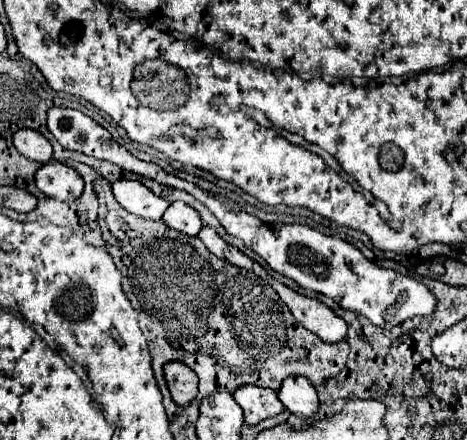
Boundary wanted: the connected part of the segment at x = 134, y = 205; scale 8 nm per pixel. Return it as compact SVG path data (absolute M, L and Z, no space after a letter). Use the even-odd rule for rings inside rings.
M119 179L111 183L113 195L119 201L123 209L129 213L143 217L143 219L153 219L159 221L169 207L169 201L163 197L157 197L149 187L145 187L141 181L129 181L129 179Z

